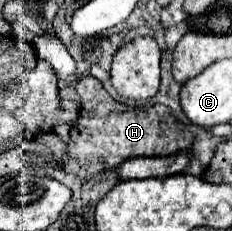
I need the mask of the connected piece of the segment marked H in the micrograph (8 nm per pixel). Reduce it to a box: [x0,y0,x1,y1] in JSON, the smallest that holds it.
[61,77,193,177]

